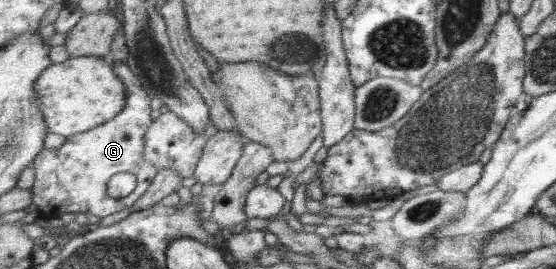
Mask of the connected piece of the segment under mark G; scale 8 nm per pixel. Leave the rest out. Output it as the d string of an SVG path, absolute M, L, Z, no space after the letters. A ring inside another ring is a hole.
M126 61L114 62L114 65L118 77L128 87L127 104L122 113L92 131L67 138L68 143L60 149L45 149L34 162L36 181L32 190L40 217L59 219L64 213L85 213L91 219L108 217L137 205L159 174L160 169L146 160L146 136L155 120L152 117L152 97ZM118 173L137 175L139 184L132 195L112 197L109 194L108 184Z

